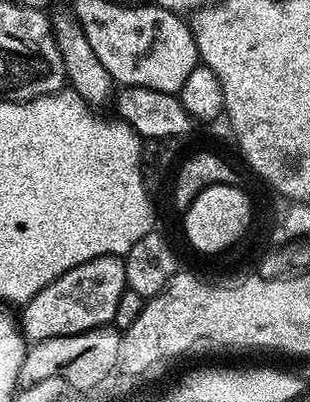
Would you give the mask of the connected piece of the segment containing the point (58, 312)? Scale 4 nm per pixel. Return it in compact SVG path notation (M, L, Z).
M105 255L84 261L84 265L68 269L68 273L40 289L36 297L24 304L20 314L20 330L27 340L37 341L84 333L113 324L116 305L120 305L120 297L127 289L125 258Z

